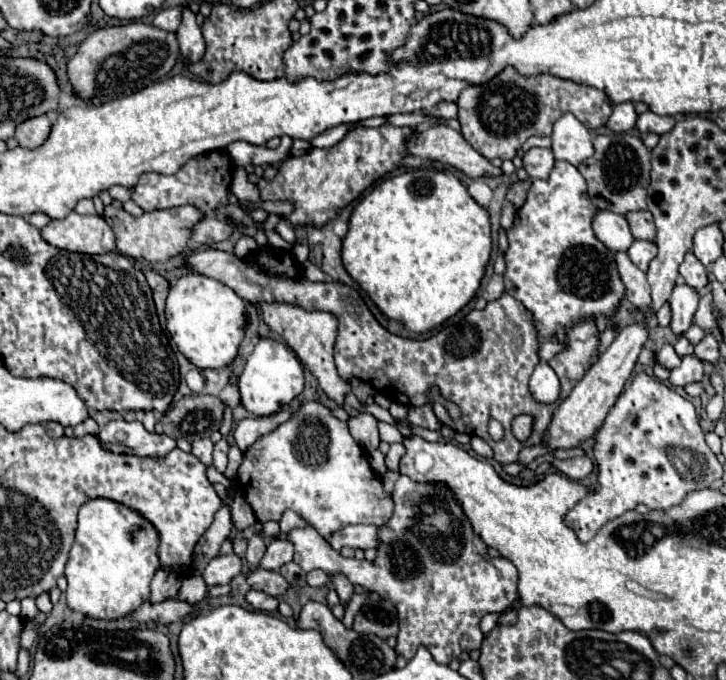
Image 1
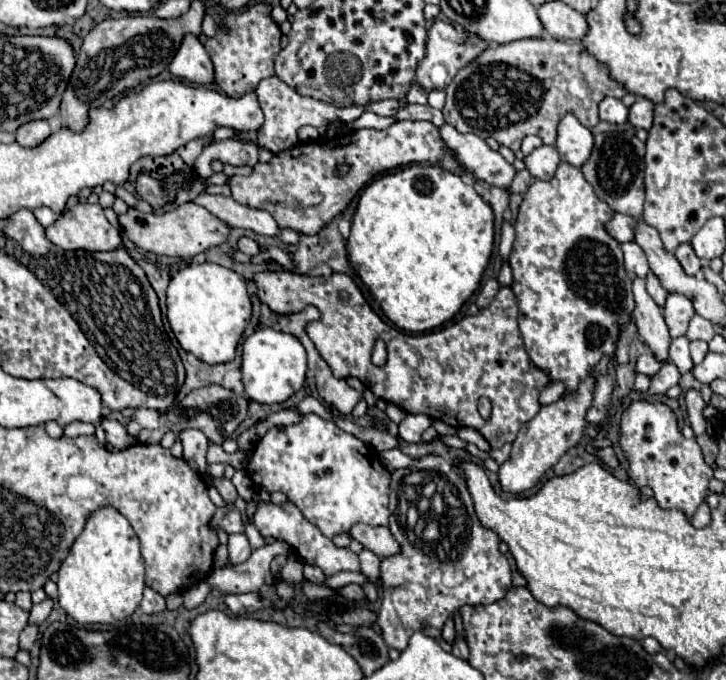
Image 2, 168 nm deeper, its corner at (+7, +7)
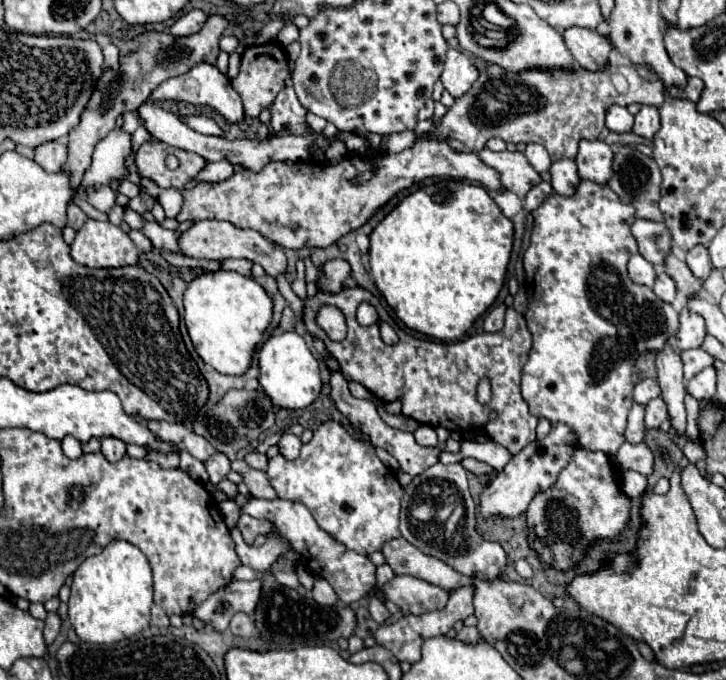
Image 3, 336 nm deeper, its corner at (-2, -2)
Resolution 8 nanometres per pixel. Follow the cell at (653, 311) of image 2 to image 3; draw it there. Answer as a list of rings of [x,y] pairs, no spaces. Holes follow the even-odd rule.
[[[666,343],[664,349],[656,351],[654,355],[656,355],[658,383],[662,389],[662,399],[668,405],[668,415],[672,417],[672,427],[678,433],[684,433],[686,431],[686,411],[684,411],[686,379],[682,373],[680,353],[676,353],[670,343]]]

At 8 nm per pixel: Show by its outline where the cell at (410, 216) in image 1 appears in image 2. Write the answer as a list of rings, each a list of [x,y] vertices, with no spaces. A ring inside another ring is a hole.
[[[407,166],[375,178],[361,194],[347,240],[349,262],[363,284],[381,304],[385,316],[405,332],[429,332],[449,322],[479,288],[489,264],[495,236],[495,214],[491,206],[465,184],[459,174],[439,166]]]

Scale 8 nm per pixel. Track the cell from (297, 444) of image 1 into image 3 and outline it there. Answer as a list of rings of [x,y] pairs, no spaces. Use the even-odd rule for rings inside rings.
[[[336,421],[322,423],[312,439],[302,445],[298,459],[288,461],[280,453],[272,457],[266,475],[280,499],[306,505],[320,529],[352,551],[368,555],[380,551],[386,541],[400,537],[398,513],[404,489],[376,457],[372,443],[352,439]]]

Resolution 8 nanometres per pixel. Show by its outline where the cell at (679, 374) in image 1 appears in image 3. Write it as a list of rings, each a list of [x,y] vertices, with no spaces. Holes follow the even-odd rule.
[[[662,397],[652,399],[646,405],[646,427],[660,427],[662,421],[666,419],[666,415],[668,415],[668,409],[666,409],[666,403],[662,401]]]

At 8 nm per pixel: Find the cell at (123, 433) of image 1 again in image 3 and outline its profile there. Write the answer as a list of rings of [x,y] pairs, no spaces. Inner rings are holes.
[[[104,437],[102,439],[102,453],[108,461],[120,461],[126,455],[126,443],[120,439],[112,439],[112,437]]]

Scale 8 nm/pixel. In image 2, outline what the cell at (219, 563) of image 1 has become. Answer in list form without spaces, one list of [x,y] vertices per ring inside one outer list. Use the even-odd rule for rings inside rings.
[[[229,534],[227,550],[229,550],[231,564],[241,564],[251,556],[251,546],[245,534]]]

